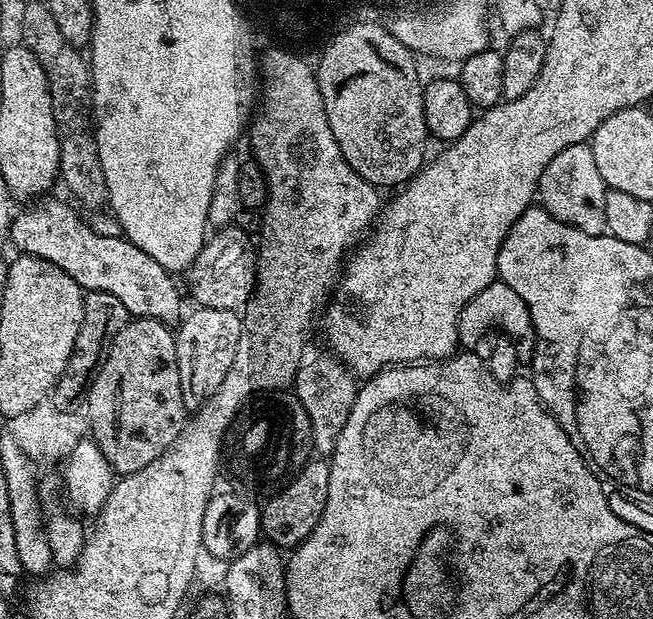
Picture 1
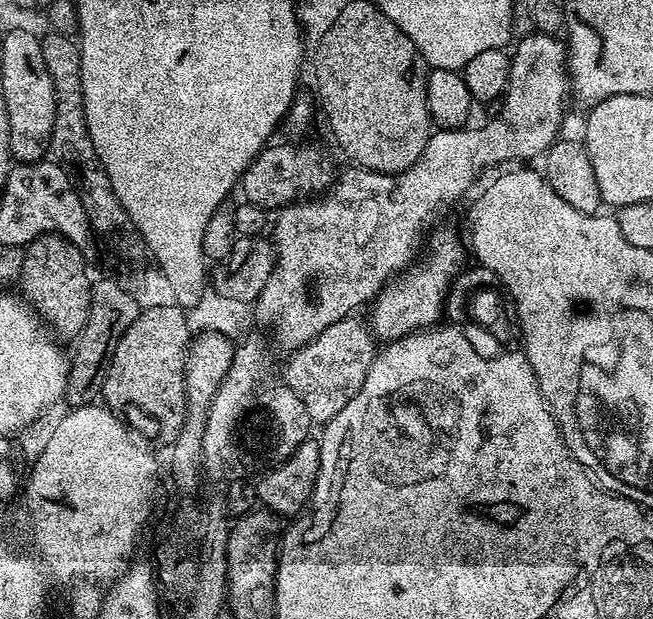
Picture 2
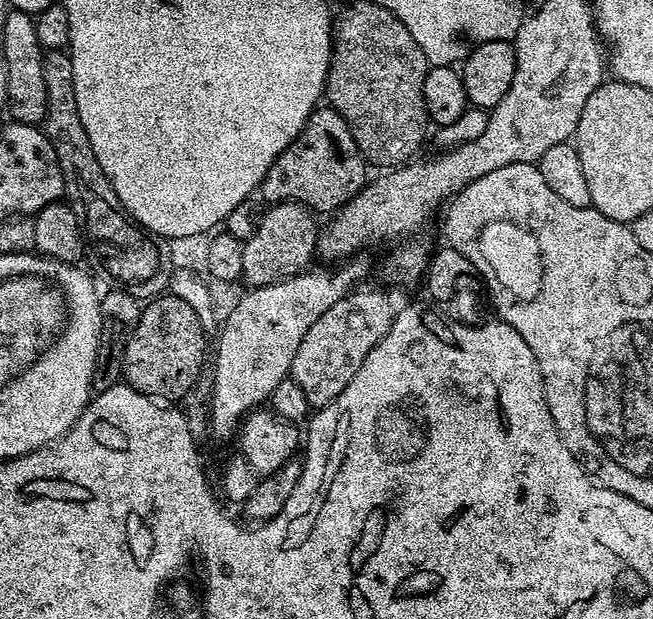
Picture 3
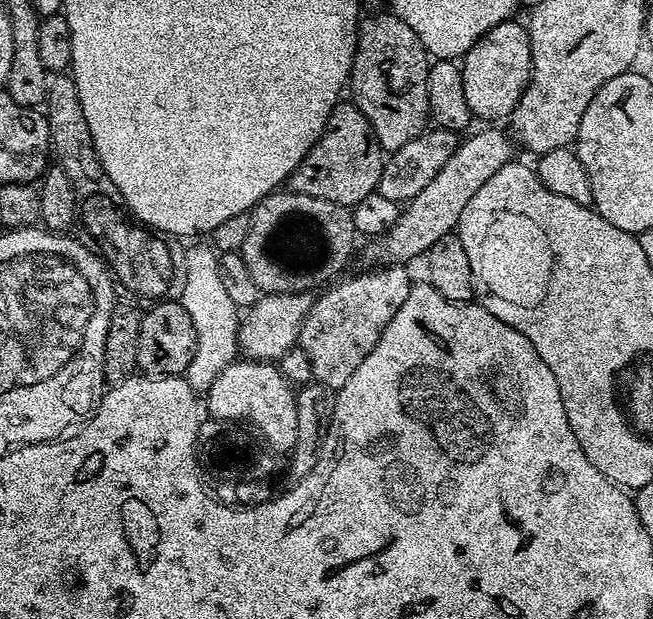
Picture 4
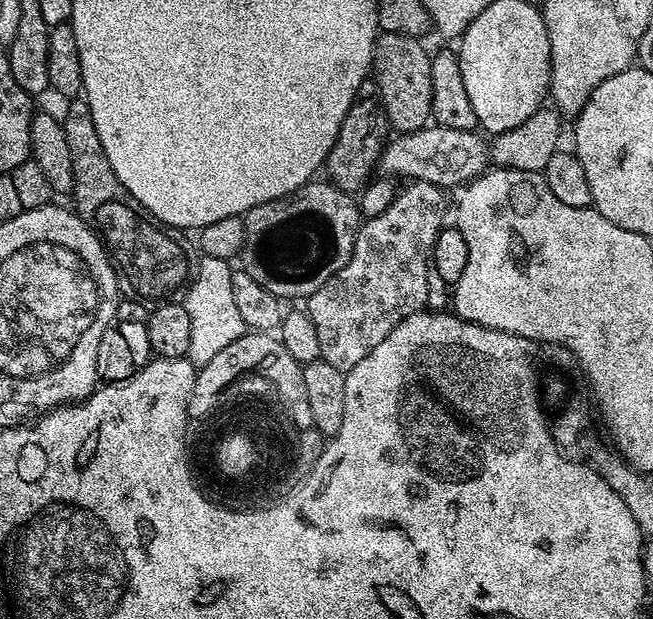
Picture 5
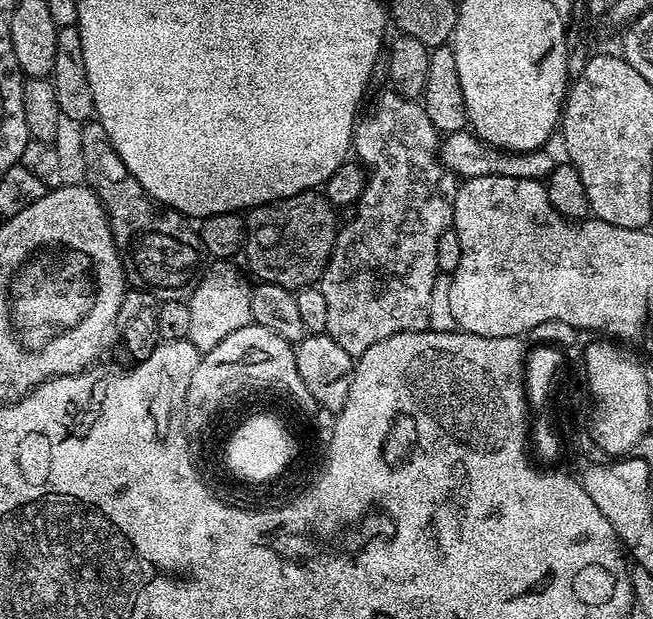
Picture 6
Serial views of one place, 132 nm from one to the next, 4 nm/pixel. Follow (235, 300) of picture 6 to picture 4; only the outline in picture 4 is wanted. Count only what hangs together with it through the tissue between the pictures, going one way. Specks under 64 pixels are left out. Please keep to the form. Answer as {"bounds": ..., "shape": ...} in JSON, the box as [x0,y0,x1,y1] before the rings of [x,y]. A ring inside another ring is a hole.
{"bounds":[178,244,242,394],"shape":[[[196,244],[185,250],[184,260],[182,256],[182,294],[178,298],[186,314],[190,314],[190,322],[194,322],[196,349],[194,358],[190,358],[186,379],[198,394],[208,393],[218,374],[222,374],[222,370],[226,370],[226,366],[237,359],[237,340],[242,317],[222,286],[220,256],[215,247],[205,244]]]}

